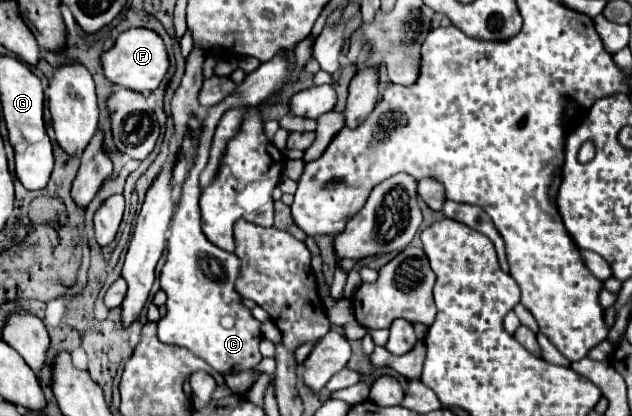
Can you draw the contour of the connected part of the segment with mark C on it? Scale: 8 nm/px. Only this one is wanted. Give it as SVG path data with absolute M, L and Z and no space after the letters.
M310 38L300 42L300 46L296 46L296 70L288 72L288 62L284 62L284 58L280 56L276 56L266 64L260 64L252 74L244 78L242 84L236 86L236 90L230 96L226 96L220 104L208 108L206 116L200 122L200 130L194 136L198 142L198 152L176 202L176 210L170 222L166 264L160 274L160 286L168 294L168 302L166 302L168 314L158 322L158 340L164 344L176 344L188 348L190 352L206 360L220 374L254 368L262 360L258 350L262 334L260 334L260 322L252 318L250 310L240 302L240 296L234 290L234 280L236 274L240 272L238 258L214 246L202 234L200 206L198 206L200 172L208 164L212 136L220 118L232 108L260 106L266 94L270 94L280 82L288 84L296 80L308 60L312 60Z

